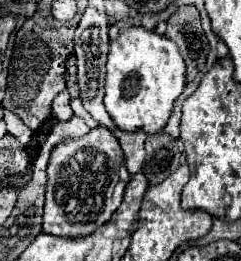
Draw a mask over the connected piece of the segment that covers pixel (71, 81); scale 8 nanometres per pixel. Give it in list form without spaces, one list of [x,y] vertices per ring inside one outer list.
[[[73,55],[67,59],[65,67],[67,67],[67,77],[65,77],[67,79],[67,89],[71,93],[71,99],[75,99],[75,97],[79,97],[79,87],[77,87],[77,67],[75,67],[75,57]]]

